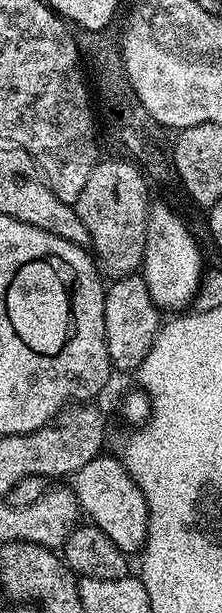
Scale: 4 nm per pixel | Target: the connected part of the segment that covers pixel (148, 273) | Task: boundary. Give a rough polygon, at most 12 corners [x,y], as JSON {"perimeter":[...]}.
{"perimeter":[[170,206],[148,210],[142,276],[157,309],[199,294],[200,249]]}

